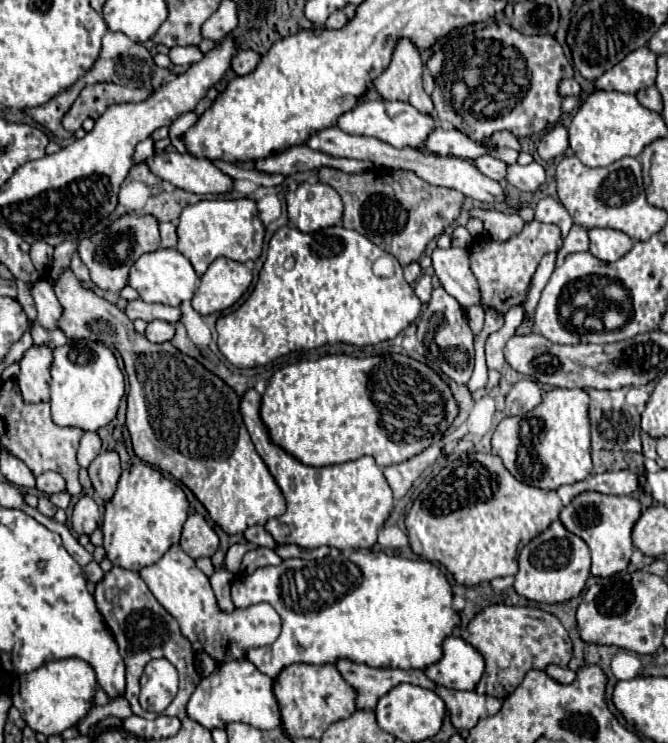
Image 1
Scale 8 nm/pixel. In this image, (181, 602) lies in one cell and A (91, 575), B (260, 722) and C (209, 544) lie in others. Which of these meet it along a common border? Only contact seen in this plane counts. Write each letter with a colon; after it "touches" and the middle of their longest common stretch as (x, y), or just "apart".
A: apart
B: touches (230, 660)
C: touches (186, 553)

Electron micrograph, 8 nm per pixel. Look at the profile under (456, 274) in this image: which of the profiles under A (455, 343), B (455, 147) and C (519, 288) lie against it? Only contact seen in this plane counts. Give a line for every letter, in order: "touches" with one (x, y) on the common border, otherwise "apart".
A: touches (453, 297)
B: apart
C: touches (475, 277)

